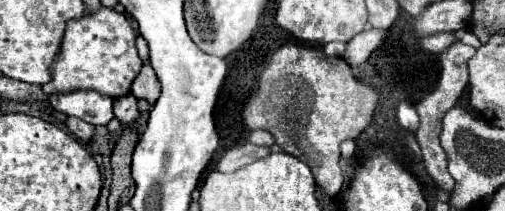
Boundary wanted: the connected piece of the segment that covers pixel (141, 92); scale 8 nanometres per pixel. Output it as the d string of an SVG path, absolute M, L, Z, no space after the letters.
M143 64L139 76L133 80L131 86L131 94L139 100L147 100L149 104L155 104L161 92L161 84L155 76L155 70L151 68L151 64Z

